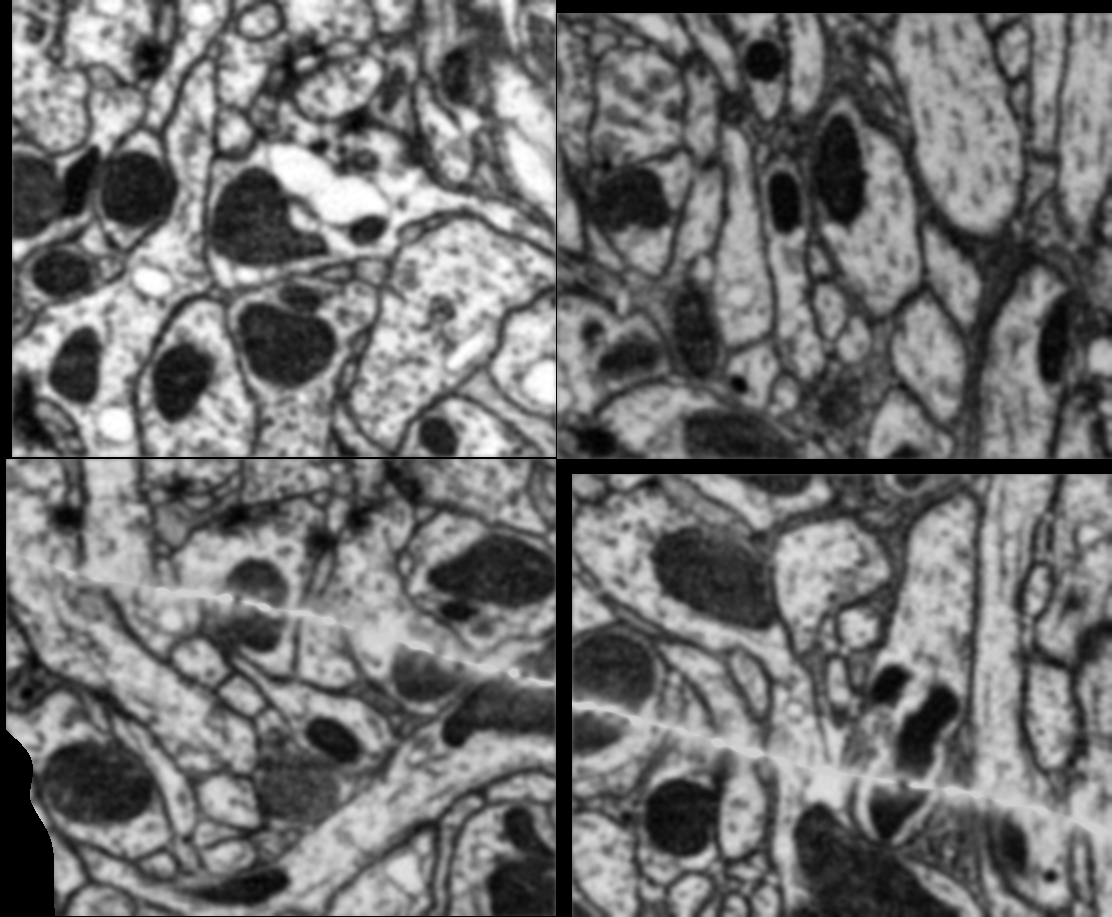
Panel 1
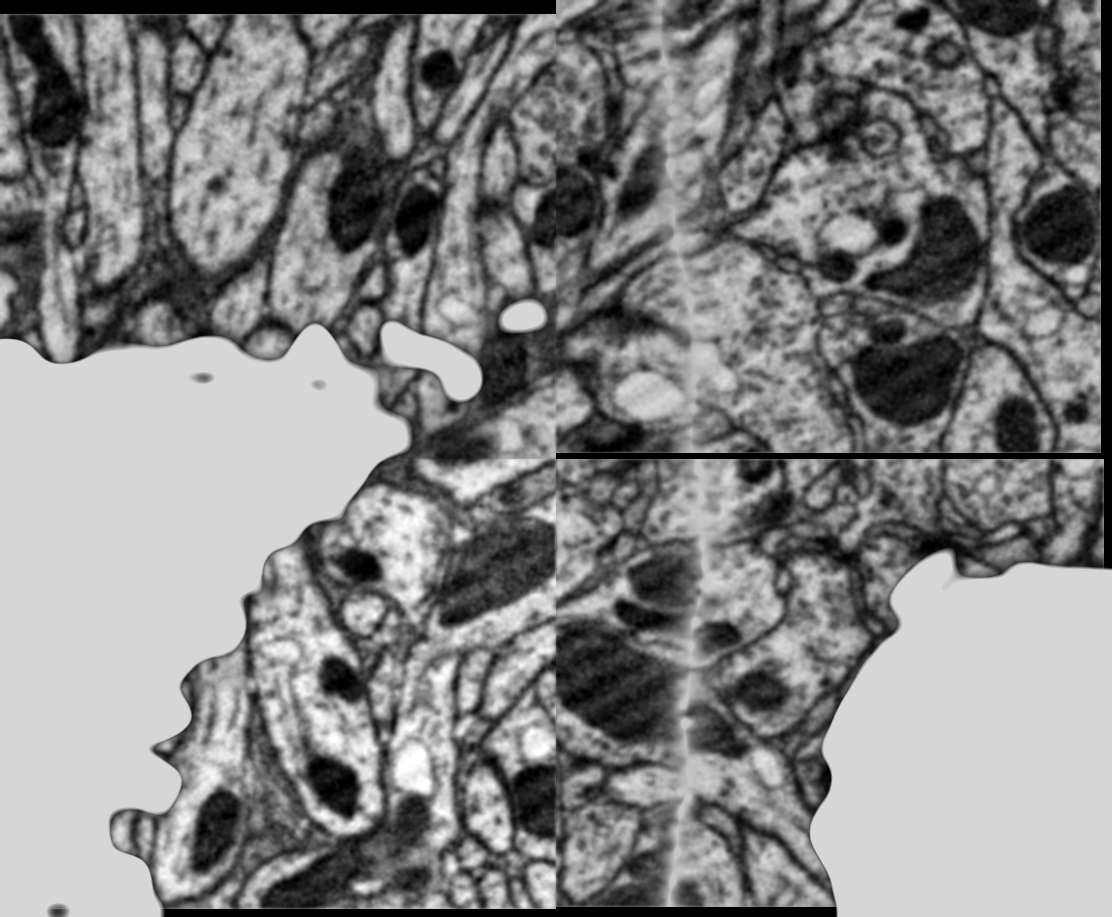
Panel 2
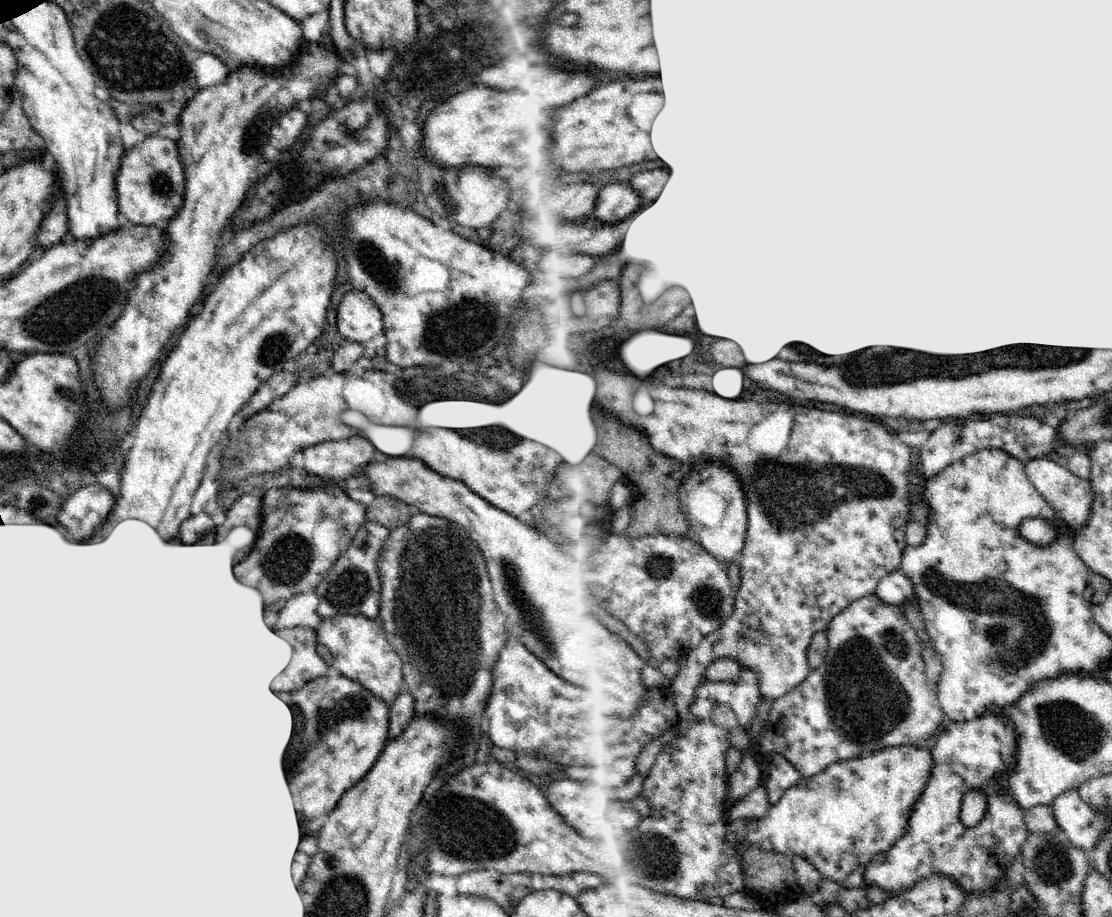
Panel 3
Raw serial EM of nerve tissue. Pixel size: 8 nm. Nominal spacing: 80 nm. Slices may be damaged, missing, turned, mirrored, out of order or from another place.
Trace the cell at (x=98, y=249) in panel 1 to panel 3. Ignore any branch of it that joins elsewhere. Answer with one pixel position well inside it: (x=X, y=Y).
(x=1081, y=825)

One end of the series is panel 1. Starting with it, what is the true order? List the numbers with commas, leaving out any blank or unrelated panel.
1, 2, 3

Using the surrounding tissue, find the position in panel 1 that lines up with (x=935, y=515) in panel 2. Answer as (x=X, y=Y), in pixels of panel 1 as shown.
(x=251, y=485)

